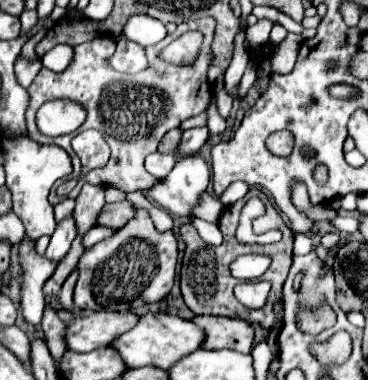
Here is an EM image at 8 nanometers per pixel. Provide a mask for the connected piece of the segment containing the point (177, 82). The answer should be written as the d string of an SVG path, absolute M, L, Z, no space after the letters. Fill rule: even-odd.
M202 18L202 20L190 20L186 24L180 24L174 34L170 34L164 42L146 48L148 60L150 60L150 70L138 74L138 76L124 76L116 72L110 64L108 58L114 54L114 40L112 36L96 36L90 42L78 44L76 46L76 60L68 66L64 72L52 72L48 68L42 68L34 82L30 84L30 108L26 112L26 122L28 122L28 132L30 138L40 142L40 144L58 144L64 150L70 150L70 140L86 130L86 128L96 128L100 134L106 138L108 144L112 144L112 156L106 166L92 170L90 174L80 176L86 182L92 184L116 184L120 190L134 192L134 190L150 190L158 178L154 178L146 168L144 168L144 158L152 152L156 152L158 142L162 136L170 130L176 128L182 120L192 118L202 114L212 98L212 86L206 78L212 52L210 44L214 38L214 20L212 18ZM198 30L204 36L204 42L200 46L200 54L196 56L196 62L192 66L176 66L170 62L164 62L158 58L162 52L162 46L168 46L176 40L180 34ZM56 98L70 98L70 100L80 100L88 108L88 118L86 122L72 134L58 136L58 138L48 138L40 134L36 128L36 110L46 102L46 100L56 100Z

